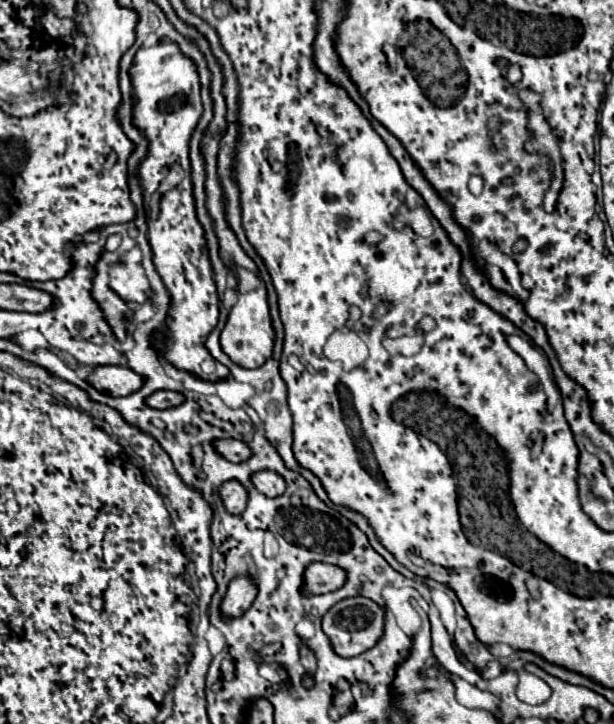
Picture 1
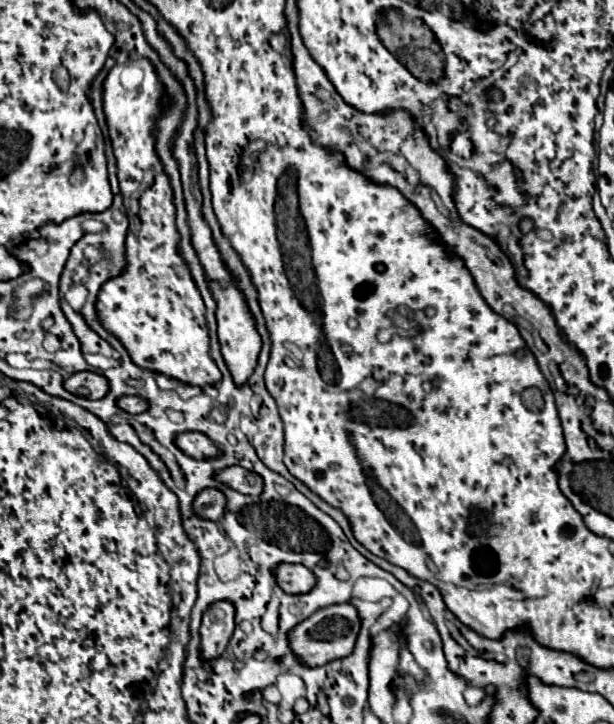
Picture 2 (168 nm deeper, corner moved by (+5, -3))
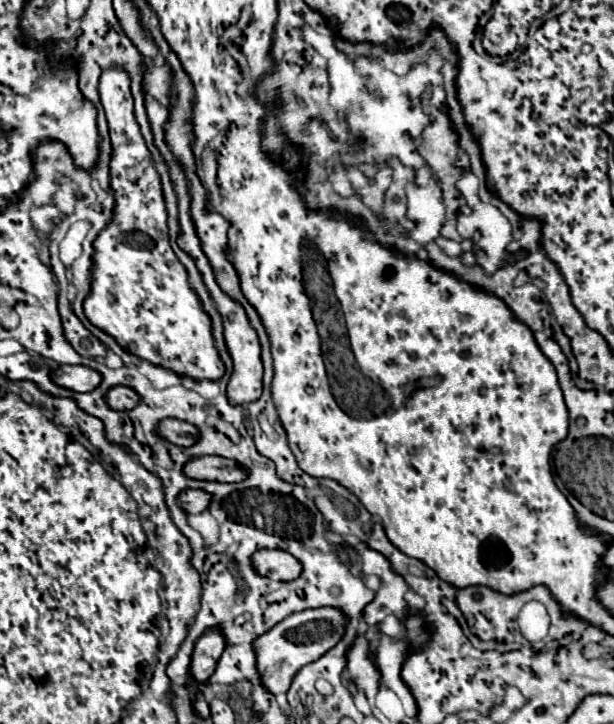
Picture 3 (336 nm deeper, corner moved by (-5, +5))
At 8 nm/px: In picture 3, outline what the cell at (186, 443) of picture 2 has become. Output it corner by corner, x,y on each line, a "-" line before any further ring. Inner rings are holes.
175,418
161,420
157,424
155,432
163,440
167,440
167,442
171,442
175,446
183,446
183,448
193,446
197,442
197,438
199,438
199,430
195,426
191,426
189,422
183,422
183,420
175,420

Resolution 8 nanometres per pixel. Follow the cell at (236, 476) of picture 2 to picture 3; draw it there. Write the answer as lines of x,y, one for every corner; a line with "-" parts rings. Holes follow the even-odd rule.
199,456
191,458
183,466
183,474
195,480
217,480
217,482
241,482
243,470
235,460
221,456

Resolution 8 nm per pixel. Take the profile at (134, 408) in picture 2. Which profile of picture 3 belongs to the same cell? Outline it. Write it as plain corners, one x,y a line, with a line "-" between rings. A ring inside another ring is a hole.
113,386
113,388
107,390
105,400
107,400
107,404
109,404
111,410
121,412
121,410
135,408
137,402
139,402
139,396
135,394
135,390
131,390
127,386

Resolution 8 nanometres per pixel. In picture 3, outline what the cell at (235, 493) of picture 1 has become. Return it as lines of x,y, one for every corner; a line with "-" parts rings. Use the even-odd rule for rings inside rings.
187,488
187,490
183,490
177,496
177,500
179,500
179,506
187,514
199,514
199,512
203,512
207,508
207,502
211,498
207,498
207,494
203,494
203,490
191,490
191,488

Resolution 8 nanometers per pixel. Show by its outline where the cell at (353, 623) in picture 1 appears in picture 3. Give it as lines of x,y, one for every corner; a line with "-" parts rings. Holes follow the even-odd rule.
331,608
303,610
277,622
271,630
253,640
261,684
275,696
285,694
297,670
309,662
315,662
315,658
321,658
331,646
335,646
341,640
343,632
345,632
345,616
339,610

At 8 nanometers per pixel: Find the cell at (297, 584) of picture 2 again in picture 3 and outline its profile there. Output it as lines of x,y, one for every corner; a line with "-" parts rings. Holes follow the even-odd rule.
261,548
251,556
251,564
257,574
269,580
295,580
301,574
301,564
285,550

